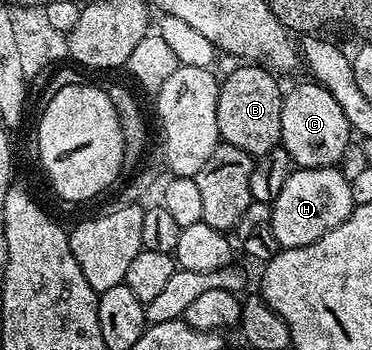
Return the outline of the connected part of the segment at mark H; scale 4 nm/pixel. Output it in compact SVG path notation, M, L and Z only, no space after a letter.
M301 167L293 170L282 185L282 193L270 204L274 237L281 248L301 247L318 241L330 229L348 220L354 206L352 185L347 177L336 167Z

